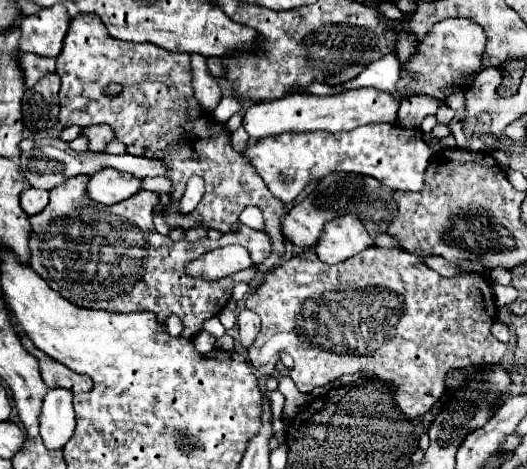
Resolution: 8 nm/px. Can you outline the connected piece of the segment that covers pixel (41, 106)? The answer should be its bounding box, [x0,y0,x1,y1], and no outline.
[23,72,59,130]

